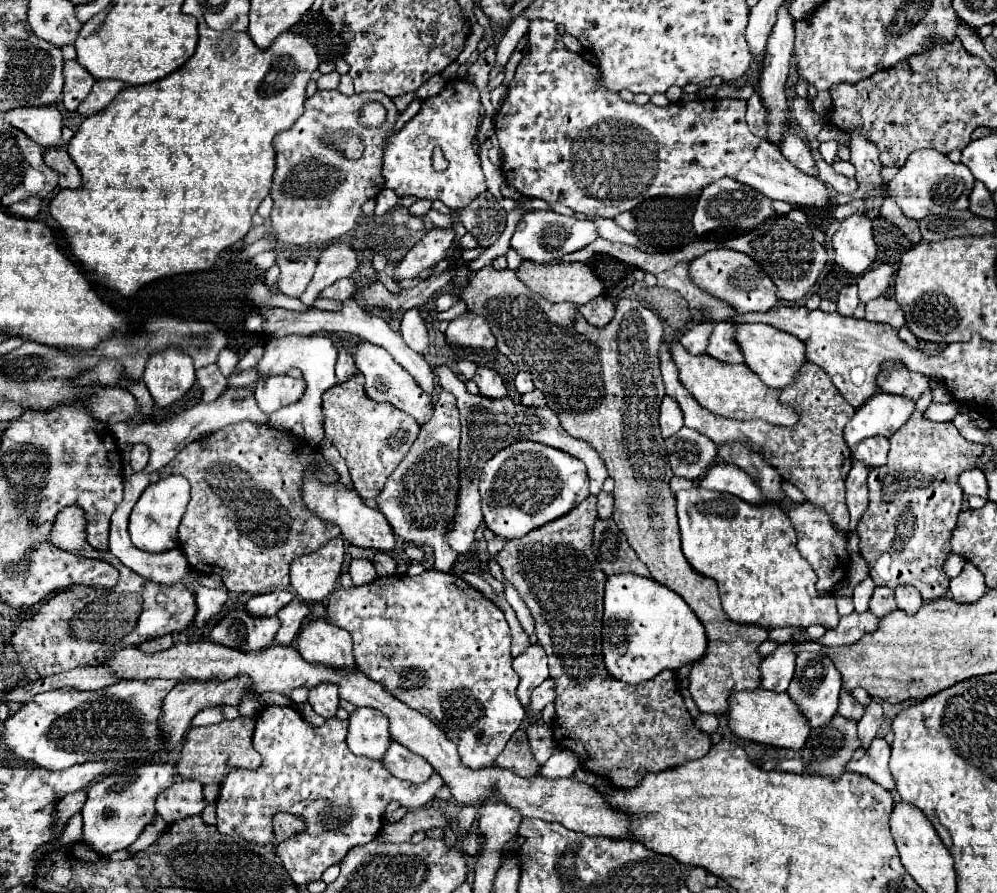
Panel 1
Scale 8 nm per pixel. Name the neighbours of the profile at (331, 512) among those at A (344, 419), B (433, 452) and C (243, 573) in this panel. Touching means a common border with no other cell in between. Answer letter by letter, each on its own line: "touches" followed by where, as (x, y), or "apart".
A: touches (357, 492)
B: touches (389, 524)
C: touches (307, 504)

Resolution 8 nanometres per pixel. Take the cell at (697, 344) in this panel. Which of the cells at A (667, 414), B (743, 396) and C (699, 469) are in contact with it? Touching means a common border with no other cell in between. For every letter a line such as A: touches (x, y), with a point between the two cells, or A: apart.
A: apart
B: touches (686, 349)
C: apart

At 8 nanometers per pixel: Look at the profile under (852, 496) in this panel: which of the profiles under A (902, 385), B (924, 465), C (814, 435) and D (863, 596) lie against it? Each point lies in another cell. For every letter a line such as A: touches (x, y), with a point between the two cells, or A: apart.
A: apart
B: touches (868, 500)
C: touches (845, 496)
D: apart

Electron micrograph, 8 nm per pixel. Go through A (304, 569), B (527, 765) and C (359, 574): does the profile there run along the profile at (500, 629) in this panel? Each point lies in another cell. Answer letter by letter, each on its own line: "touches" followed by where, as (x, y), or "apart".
A: touches (331, 592)
B: touches (506, 743)
C: touches (365, 583)

